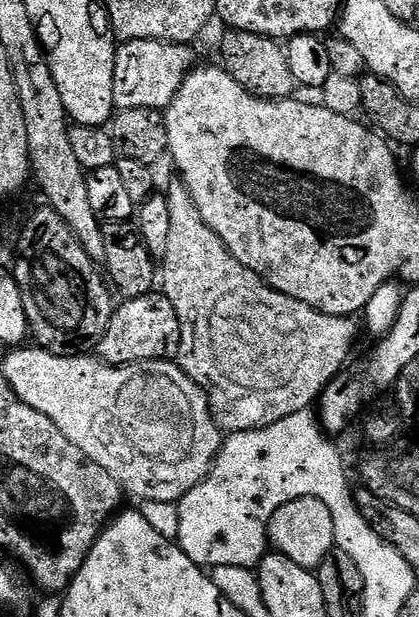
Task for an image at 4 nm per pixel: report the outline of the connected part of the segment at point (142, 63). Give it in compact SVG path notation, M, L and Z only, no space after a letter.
M129 39L116 48L114 101L121 111L154 109L163 112L176 100L185 75L193 70L193 48L186 43L163 43L157 39Z

